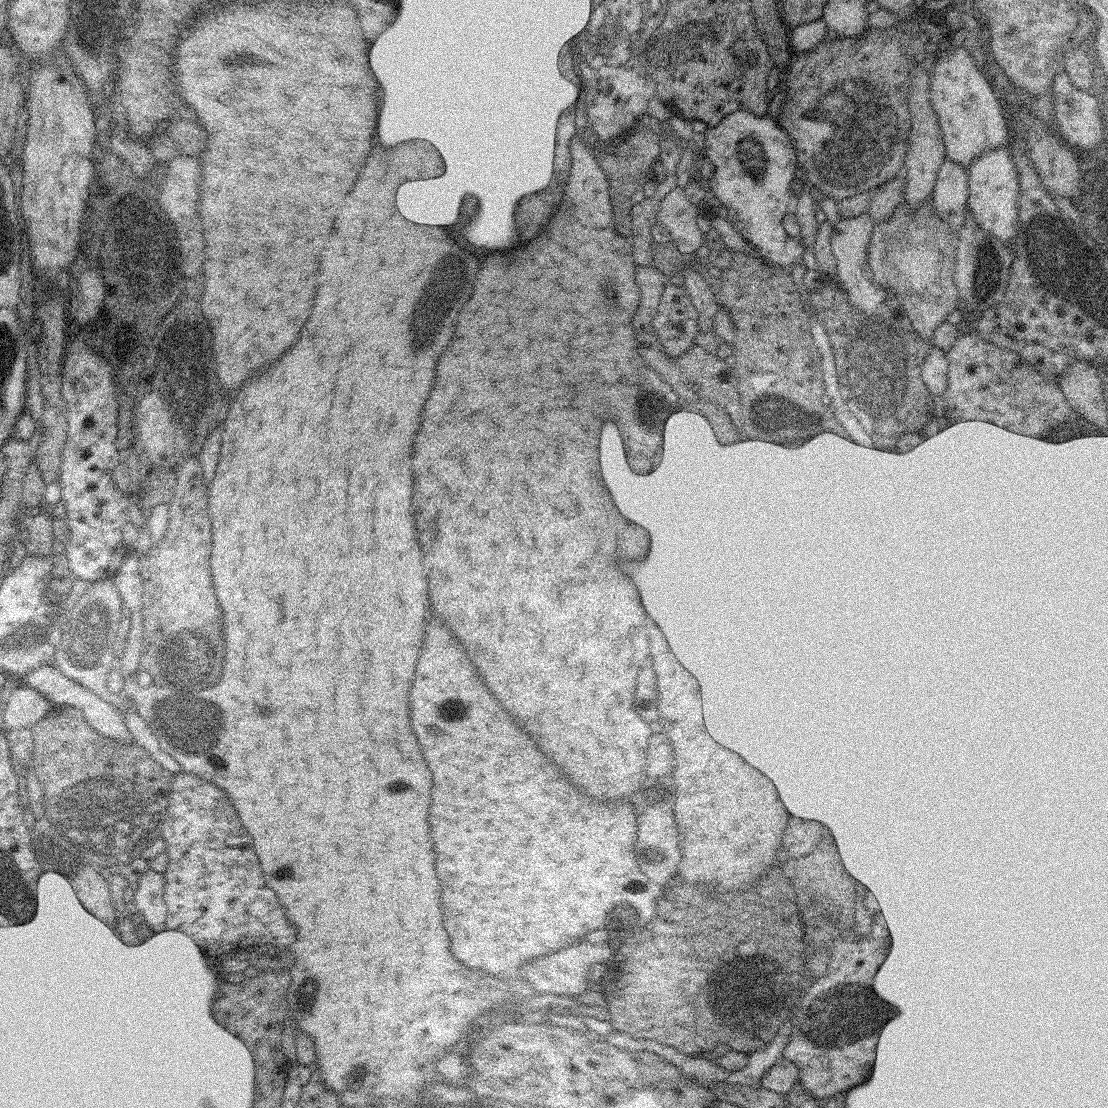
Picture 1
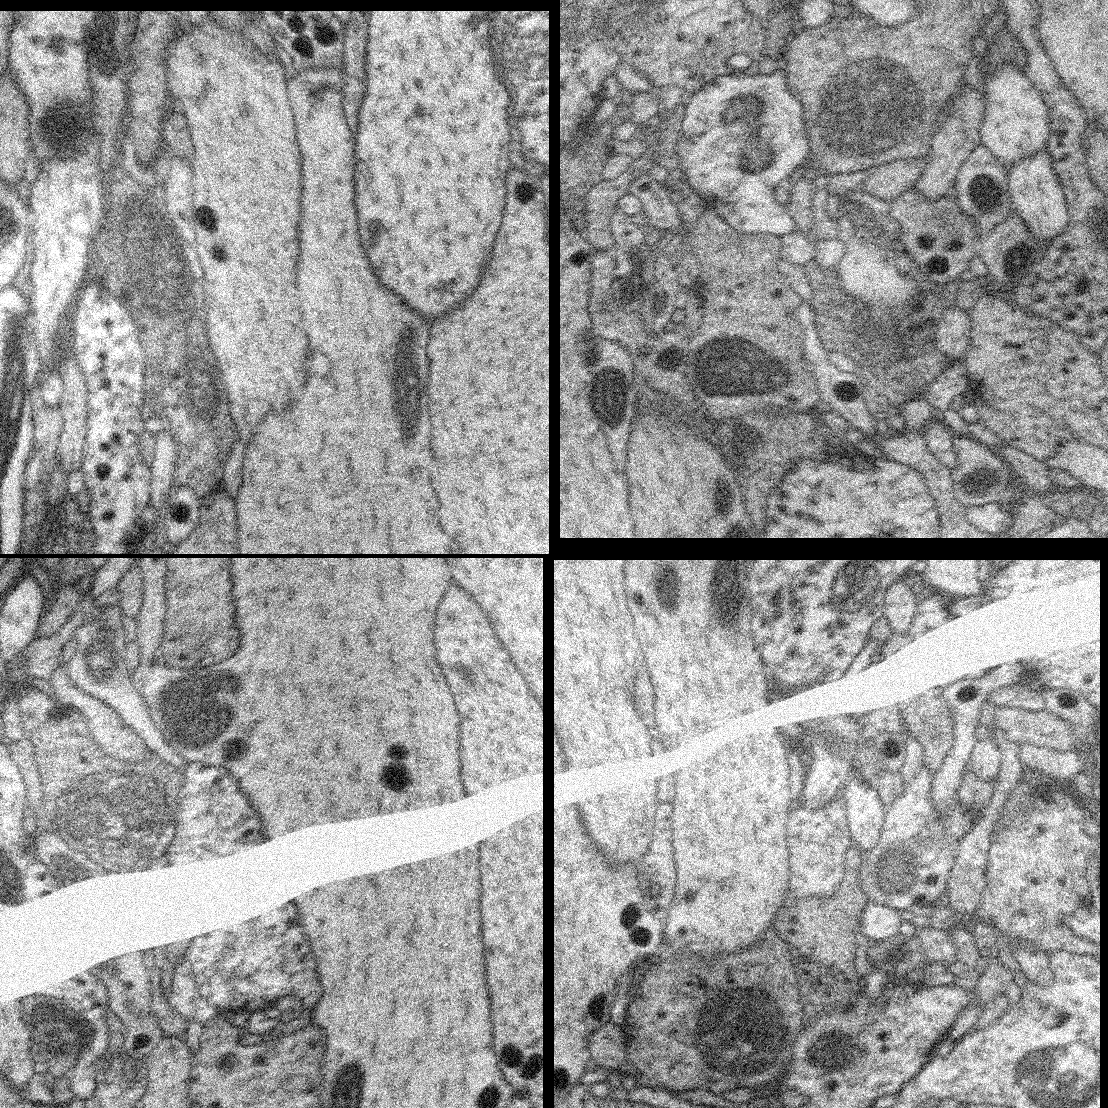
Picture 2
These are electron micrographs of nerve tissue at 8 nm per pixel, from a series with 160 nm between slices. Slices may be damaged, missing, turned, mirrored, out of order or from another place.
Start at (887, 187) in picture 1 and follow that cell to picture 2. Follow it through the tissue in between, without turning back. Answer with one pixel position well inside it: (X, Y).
(889, 181)

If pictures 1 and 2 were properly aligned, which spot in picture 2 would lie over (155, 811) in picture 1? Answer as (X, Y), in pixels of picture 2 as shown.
(164, 801)

